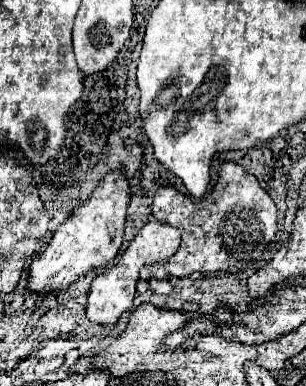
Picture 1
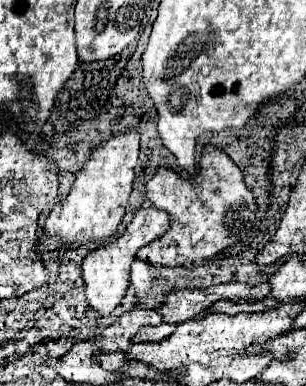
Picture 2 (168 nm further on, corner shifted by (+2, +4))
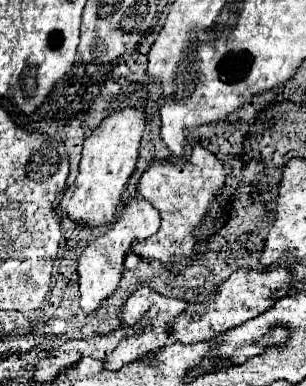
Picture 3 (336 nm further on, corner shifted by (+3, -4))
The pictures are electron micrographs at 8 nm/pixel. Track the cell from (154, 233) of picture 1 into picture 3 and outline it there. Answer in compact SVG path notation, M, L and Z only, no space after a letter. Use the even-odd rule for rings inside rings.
M132 196L126 200L124 208L120 210L120 216L116 218L116 222L110 226L110 230L106 230L100 238L94 238L92 242L88 242L88 246L84 248L84 252L78 258L78 284L80 284L80 306L84 312L94 312L98 310L100 302L108 296L114 294L120 276L122 276L122 268L124 268L124 256L126 252L132 248L134 238L138 240L146 240L152 234L156 234L160 228L160 212L142 196Z

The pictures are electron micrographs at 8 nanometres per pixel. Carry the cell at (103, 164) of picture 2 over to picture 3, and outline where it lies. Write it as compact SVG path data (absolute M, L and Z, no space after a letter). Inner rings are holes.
M138 100L134 106L122 108L100 122L100 126L84 140L80 172L72 188L64 192L60 202L60 212L64 212L70 220L88 224L88 226L104 226L114 220L116 206L122 200L122 192L134 172L140 138L144 130L144 100Z

